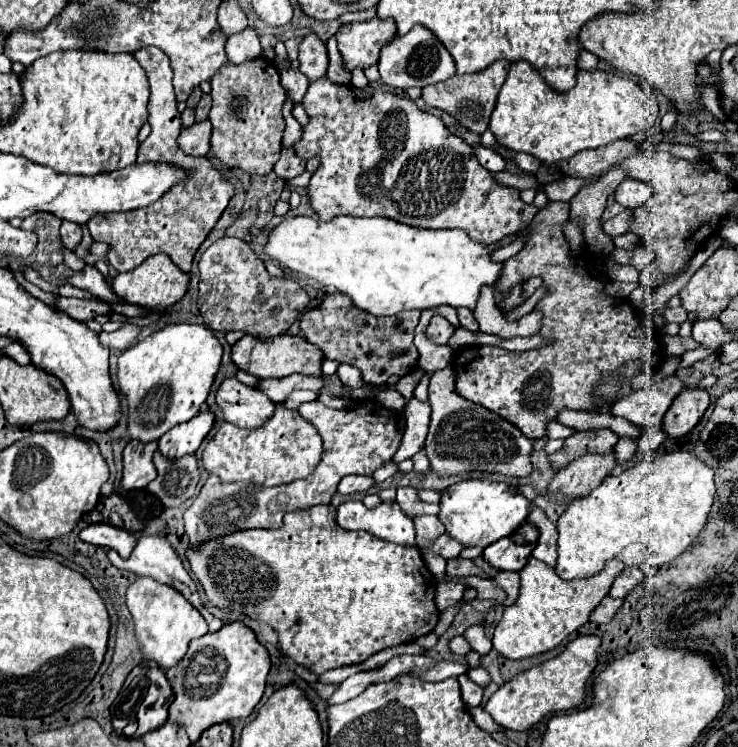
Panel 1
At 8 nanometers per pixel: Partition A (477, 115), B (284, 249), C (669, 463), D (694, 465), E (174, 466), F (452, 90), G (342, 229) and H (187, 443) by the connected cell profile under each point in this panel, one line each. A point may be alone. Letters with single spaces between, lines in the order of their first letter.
A F
B G
C D
E
H

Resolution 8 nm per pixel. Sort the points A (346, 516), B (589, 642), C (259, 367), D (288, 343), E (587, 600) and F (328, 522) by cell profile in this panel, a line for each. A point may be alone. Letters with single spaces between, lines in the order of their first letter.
A
B
C D
E
F

